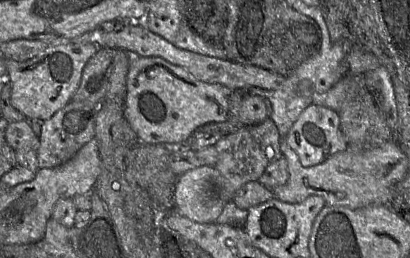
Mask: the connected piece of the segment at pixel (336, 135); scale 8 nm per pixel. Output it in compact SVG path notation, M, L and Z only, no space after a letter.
M314 103L300 114L285 138L288 145L297 153L304 167L322 163L333 154L344 151L348 146L340 127L339 113Z

